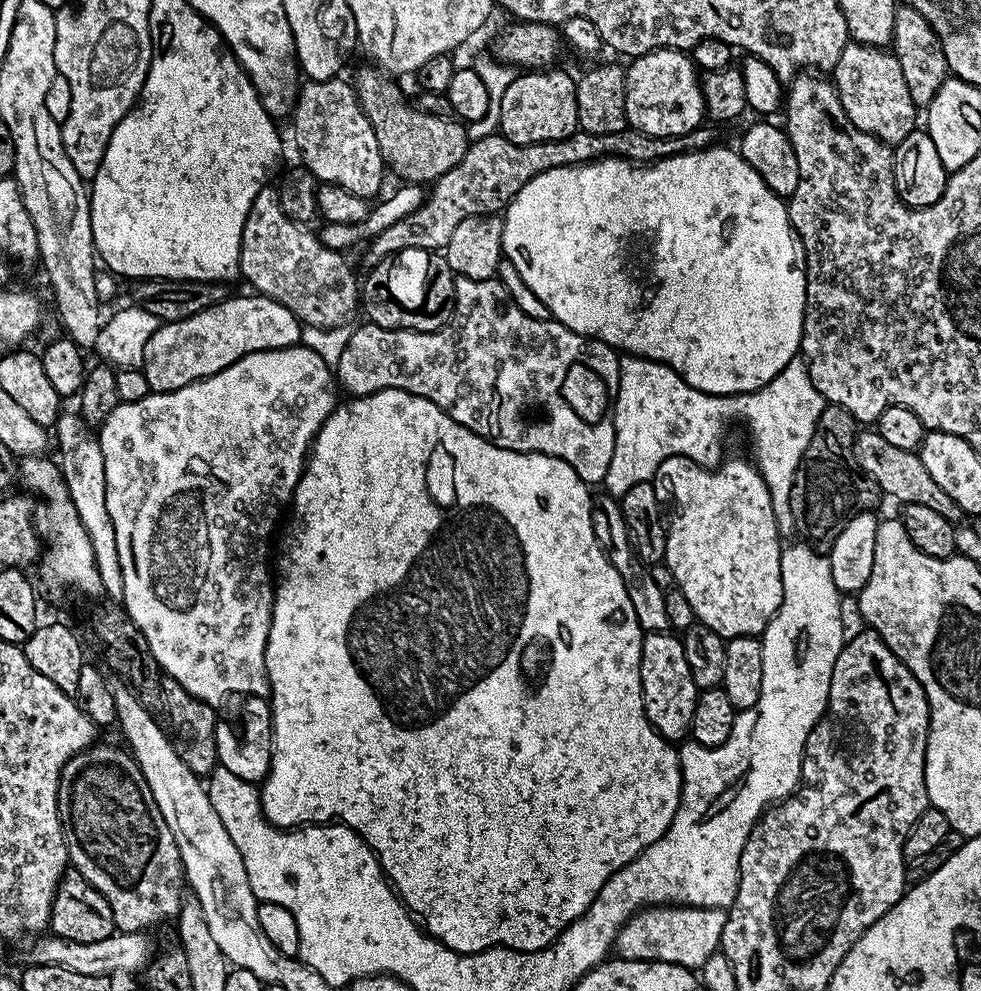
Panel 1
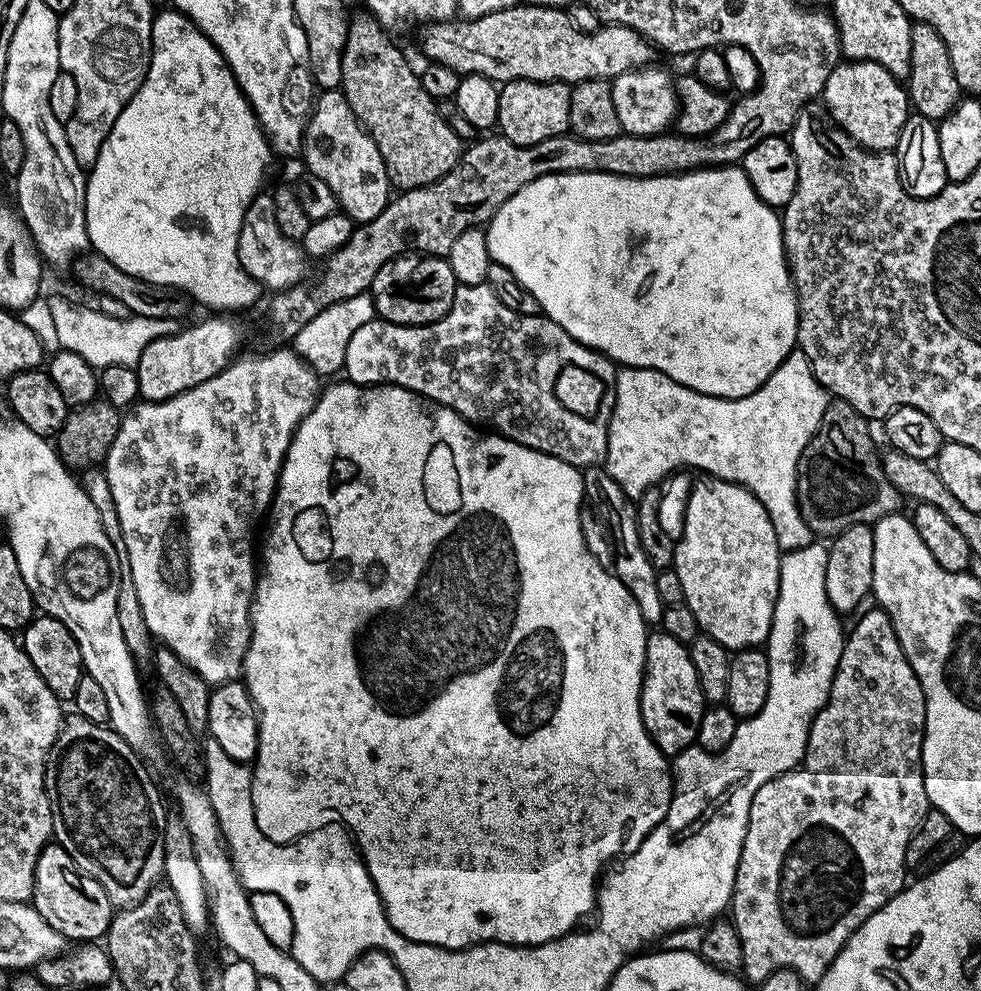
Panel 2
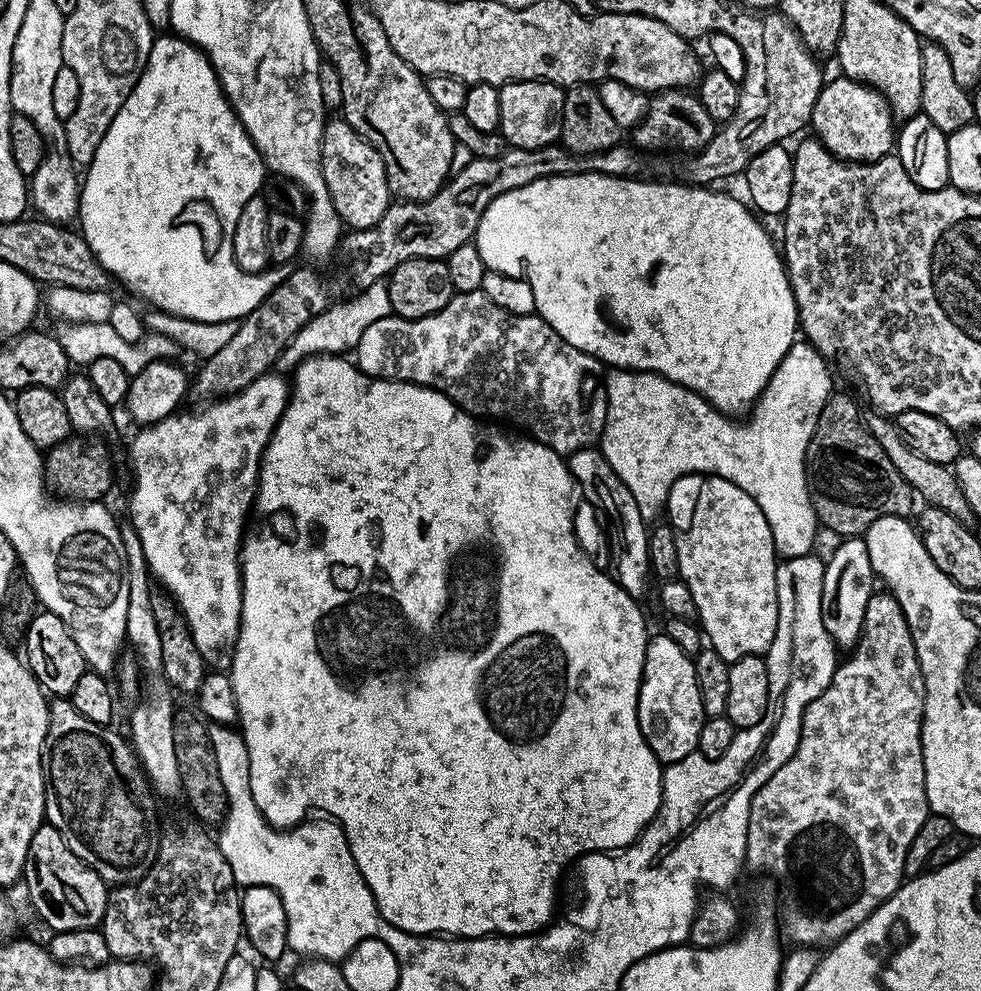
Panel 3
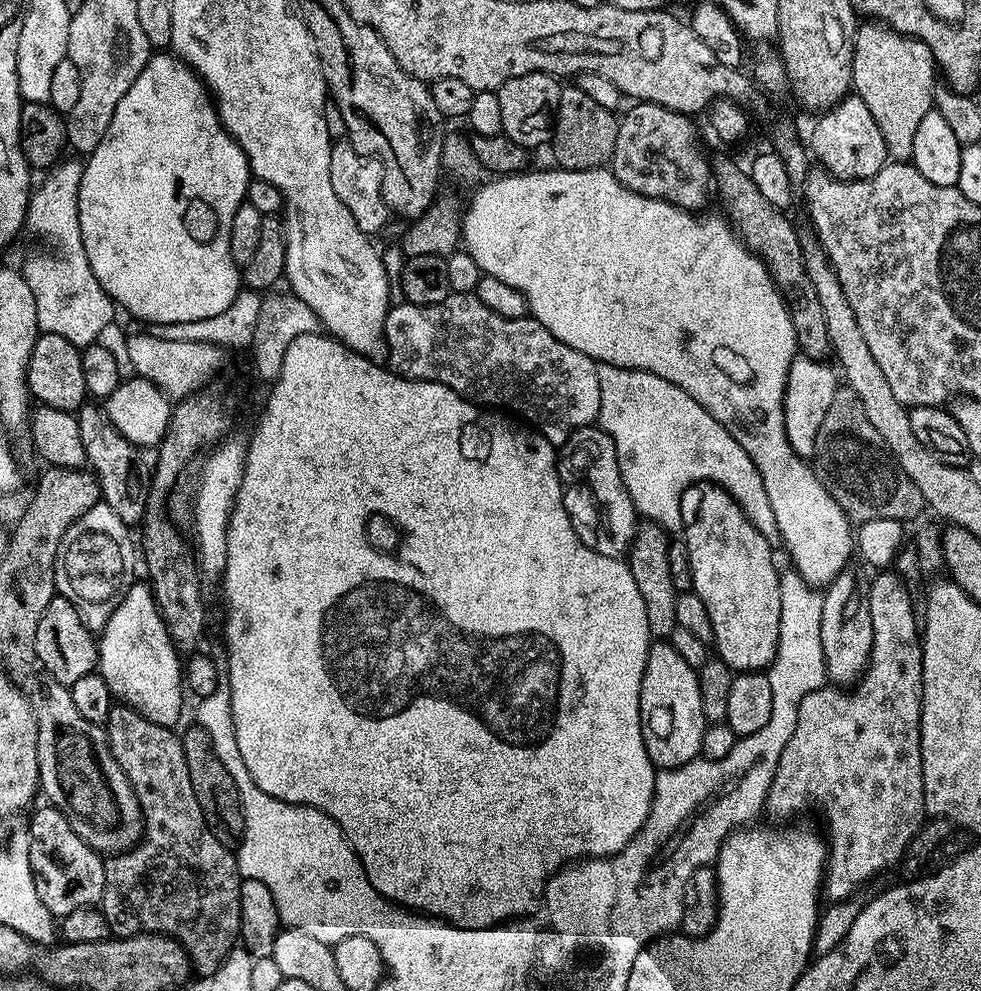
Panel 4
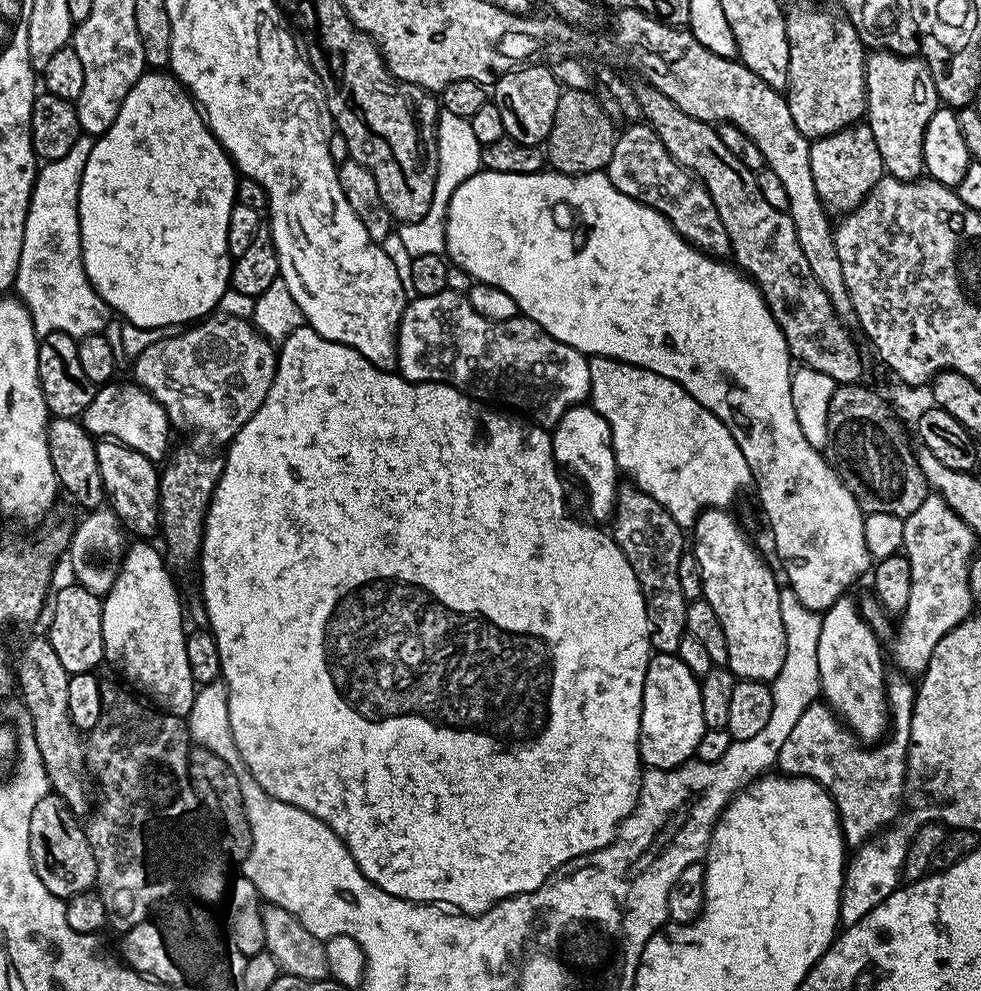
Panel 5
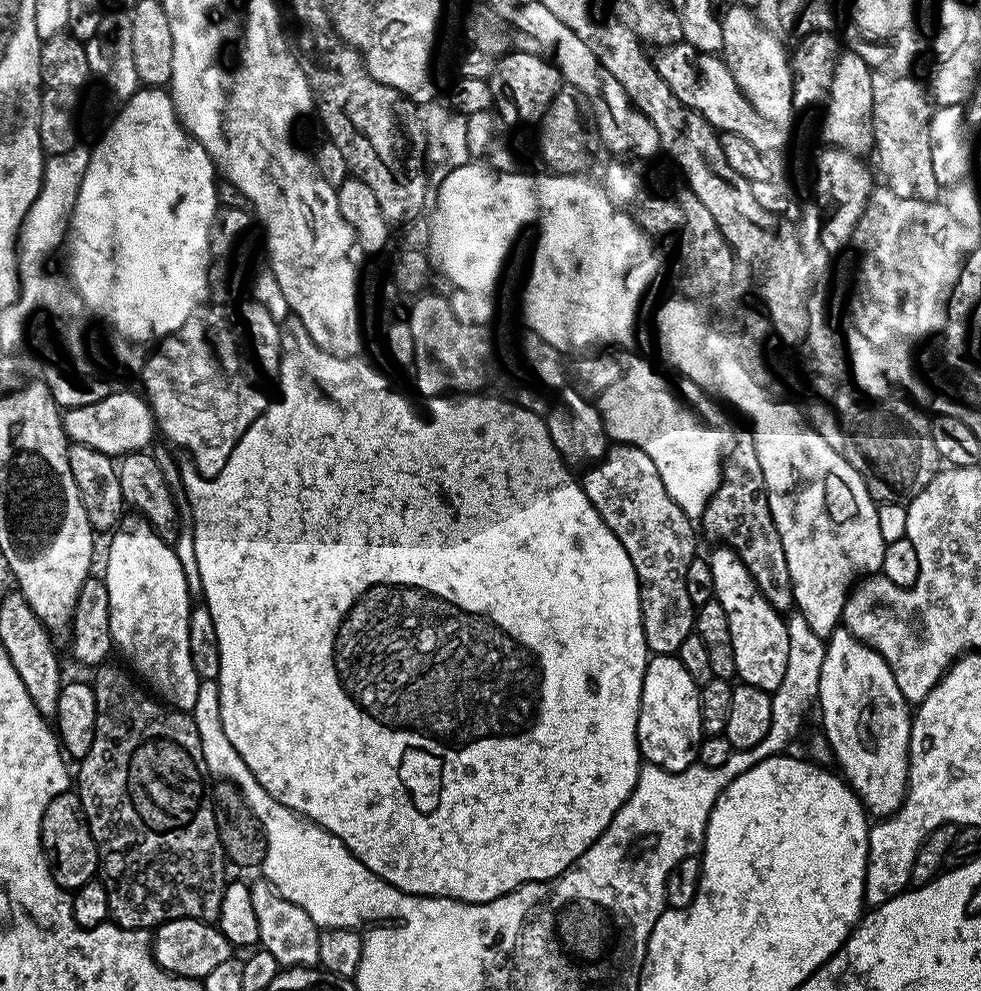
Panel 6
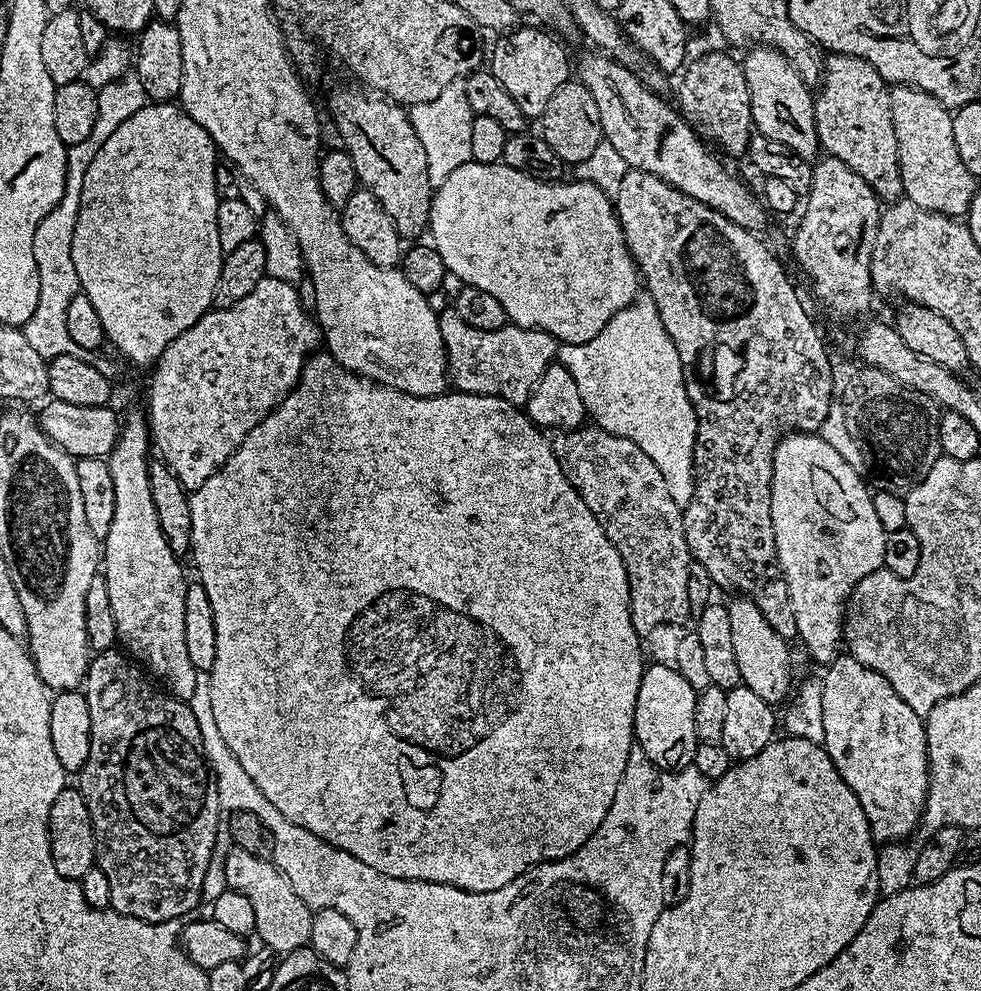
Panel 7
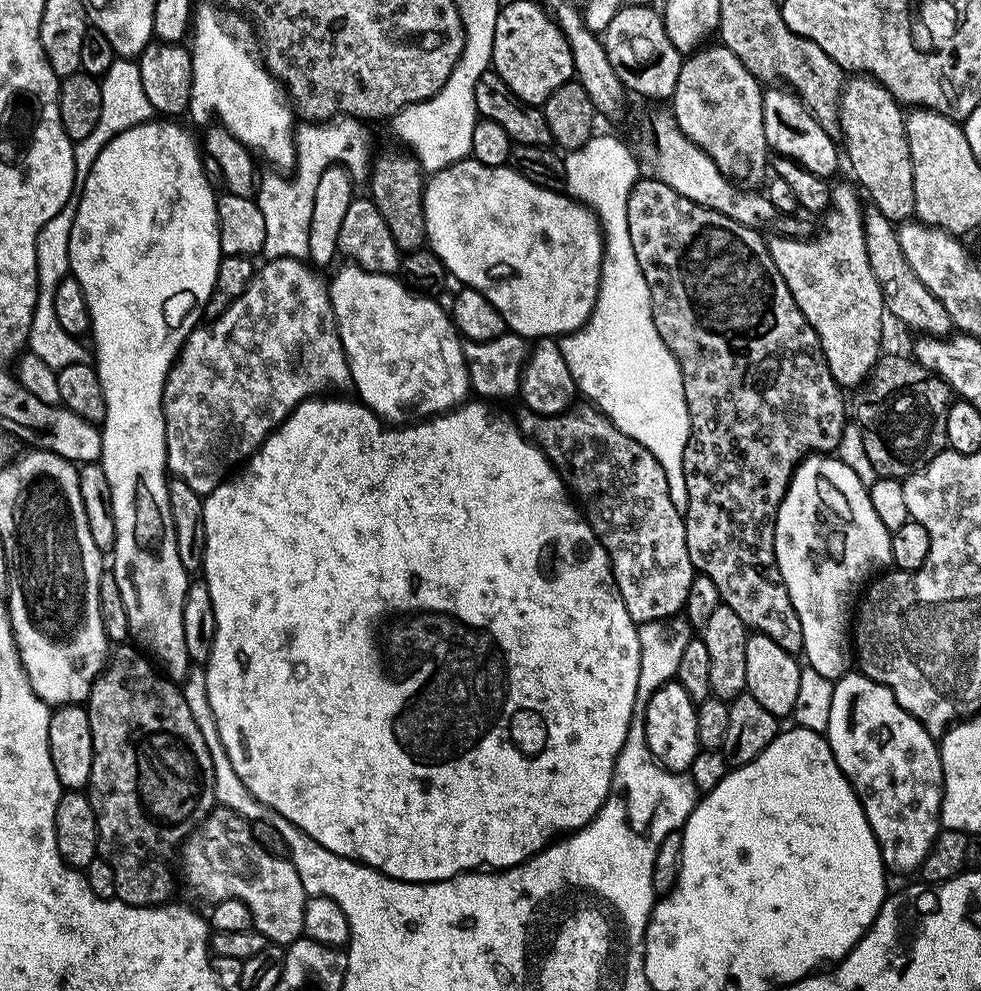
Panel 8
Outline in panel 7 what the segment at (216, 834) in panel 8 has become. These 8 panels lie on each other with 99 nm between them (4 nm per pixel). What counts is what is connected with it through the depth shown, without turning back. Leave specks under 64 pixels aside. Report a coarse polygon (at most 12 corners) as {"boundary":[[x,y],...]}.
{"boundary":[[233,847],[227,887],[250,898],[263,947],[305,947],[313,909],[271,859]]}

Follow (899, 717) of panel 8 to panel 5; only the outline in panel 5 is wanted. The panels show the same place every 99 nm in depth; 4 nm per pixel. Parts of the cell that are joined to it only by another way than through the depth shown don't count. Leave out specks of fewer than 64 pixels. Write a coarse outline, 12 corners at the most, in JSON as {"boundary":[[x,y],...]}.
{"boundary":[[848,594],[823,613],[820,691],[861,742],[890,728],[879,635]]}

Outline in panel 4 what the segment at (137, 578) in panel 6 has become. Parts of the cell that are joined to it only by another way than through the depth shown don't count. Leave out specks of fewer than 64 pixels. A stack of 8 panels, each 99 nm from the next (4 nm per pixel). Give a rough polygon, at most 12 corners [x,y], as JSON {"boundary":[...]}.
{"boundary":[[147,583],[99,633],[98,671],[158,726],[184,712],[182,656]]}

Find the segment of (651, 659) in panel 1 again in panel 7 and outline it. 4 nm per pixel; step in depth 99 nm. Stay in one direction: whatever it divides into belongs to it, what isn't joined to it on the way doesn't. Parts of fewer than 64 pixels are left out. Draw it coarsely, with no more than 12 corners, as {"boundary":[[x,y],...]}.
{"boundary":[[671,663],[640,673],[635,743],[657,768],[687,768],[696,692]]}

